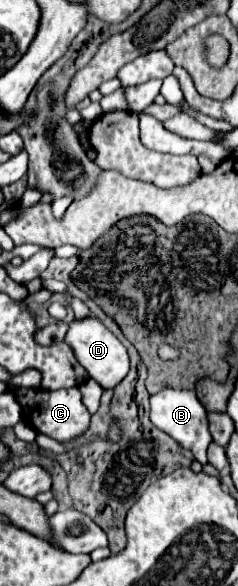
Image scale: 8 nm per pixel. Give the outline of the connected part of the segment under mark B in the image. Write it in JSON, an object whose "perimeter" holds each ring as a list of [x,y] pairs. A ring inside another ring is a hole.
{"perimeter":[[[162,388],[158,394],[150,396],[150,420],[156,428],[164,430],[166,434],[170,434],[180,446],[188,448],[194,458],[206,466],[208,460],[206,460],[206,448],[208,444],[212,442],[210,438],[210,432],[208,432],[208,418],[206,418],[206,408],[198,402],[196,398],[196,392],[194,390],[176,390],[176,388]]]}

